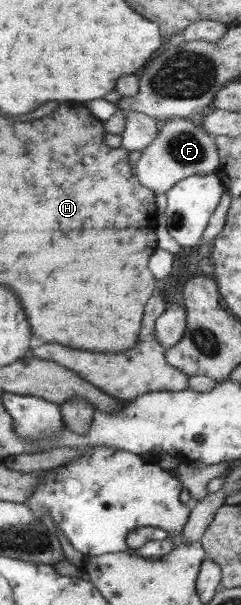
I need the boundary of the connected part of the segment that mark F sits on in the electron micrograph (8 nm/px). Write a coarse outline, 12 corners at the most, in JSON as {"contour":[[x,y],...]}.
{"contour":[[189,119],[160,122],[134,165],[156,195],[214,174],[215,137]]}

